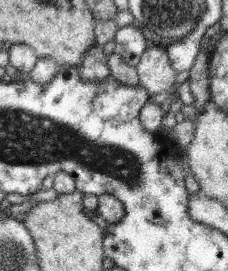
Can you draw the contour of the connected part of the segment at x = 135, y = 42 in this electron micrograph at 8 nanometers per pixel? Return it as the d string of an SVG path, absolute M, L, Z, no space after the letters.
M136 24L120 27L116 31L115 49L125 63L136 67L143 52L147 49L147 40L143 36L143 30Z

